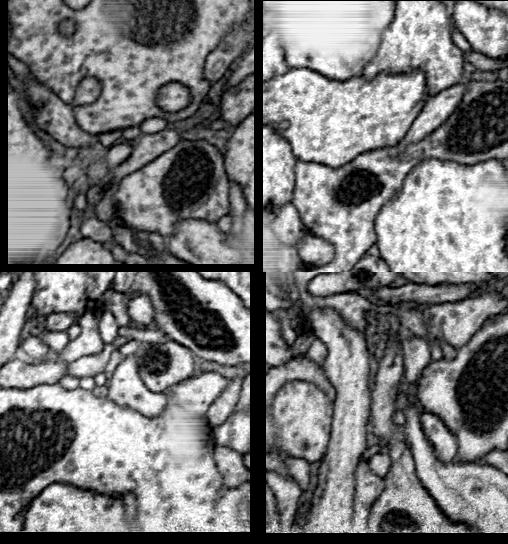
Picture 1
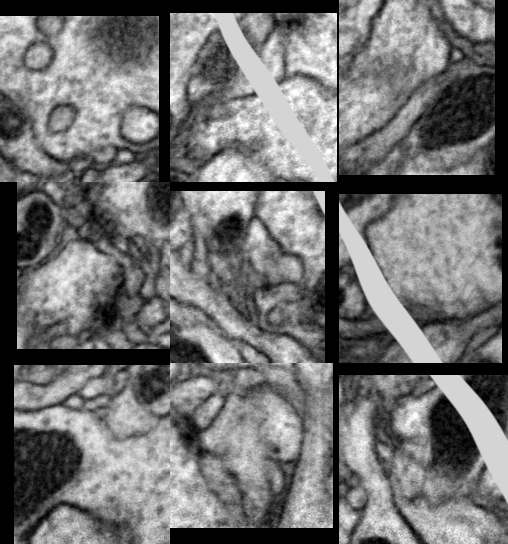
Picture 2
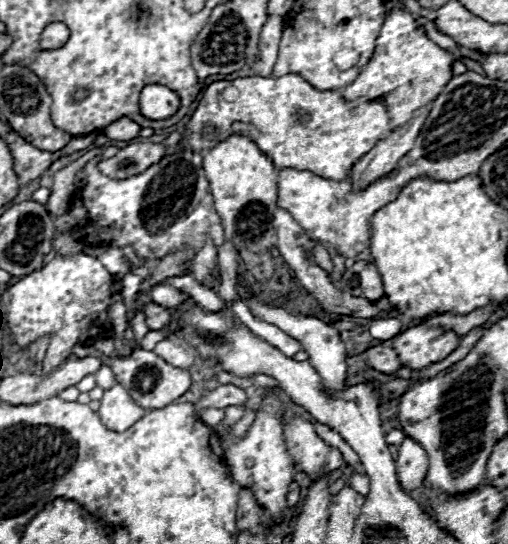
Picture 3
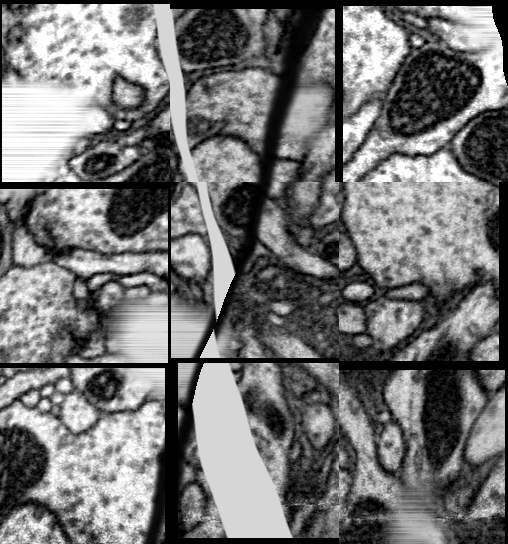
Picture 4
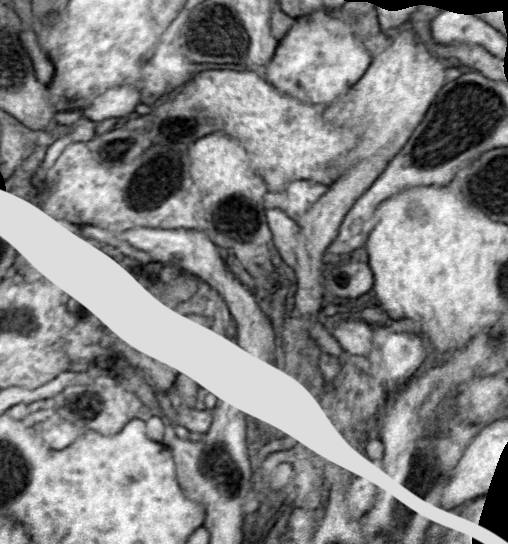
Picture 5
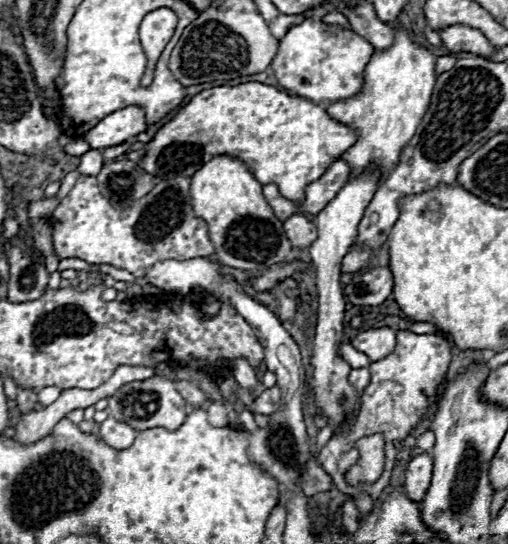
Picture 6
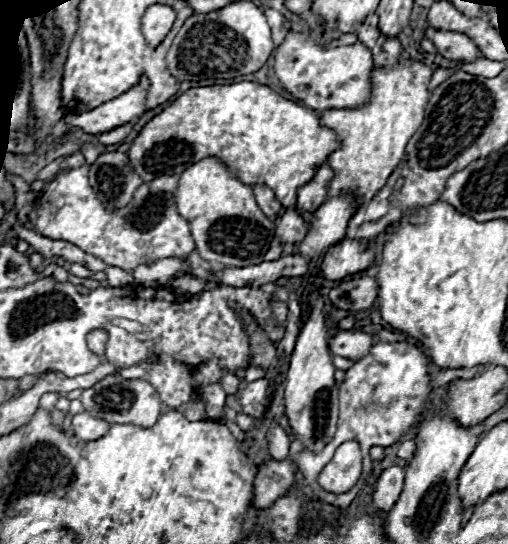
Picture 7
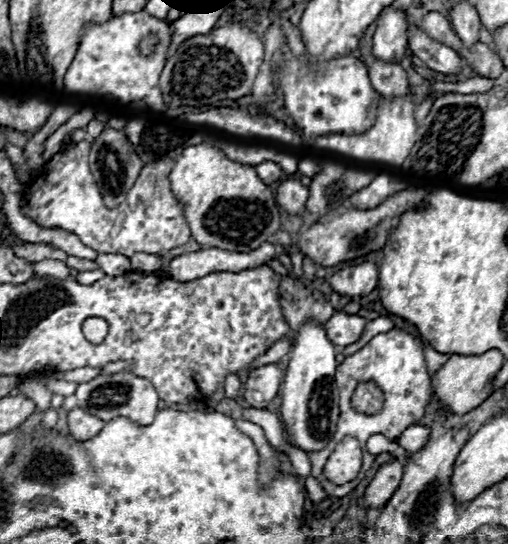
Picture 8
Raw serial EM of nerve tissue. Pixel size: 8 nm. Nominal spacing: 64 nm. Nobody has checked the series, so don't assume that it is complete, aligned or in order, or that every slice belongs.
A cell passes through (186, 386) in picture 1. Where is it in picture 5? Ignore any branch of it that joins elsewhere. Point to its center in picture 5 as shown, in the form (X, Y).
(199, 422)

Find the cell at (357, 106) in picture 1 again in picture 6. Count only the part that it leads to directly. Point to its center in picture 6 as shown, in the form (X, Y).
(284, 141)

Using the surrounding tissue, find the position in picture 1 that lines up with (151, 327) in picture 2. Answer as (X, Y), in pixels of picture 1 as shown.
(140, 322)

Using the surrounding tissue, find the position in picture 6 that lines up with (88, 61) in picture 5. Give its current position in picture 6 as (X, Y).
(91, 88)

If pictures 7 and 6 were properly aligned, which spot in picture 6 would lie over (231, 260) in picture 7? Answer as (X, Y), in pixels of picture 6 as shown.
(242, 263)

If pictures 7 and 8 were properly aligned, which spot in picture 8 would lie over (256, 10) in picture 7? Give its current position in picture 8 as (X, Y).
(254, 21)

